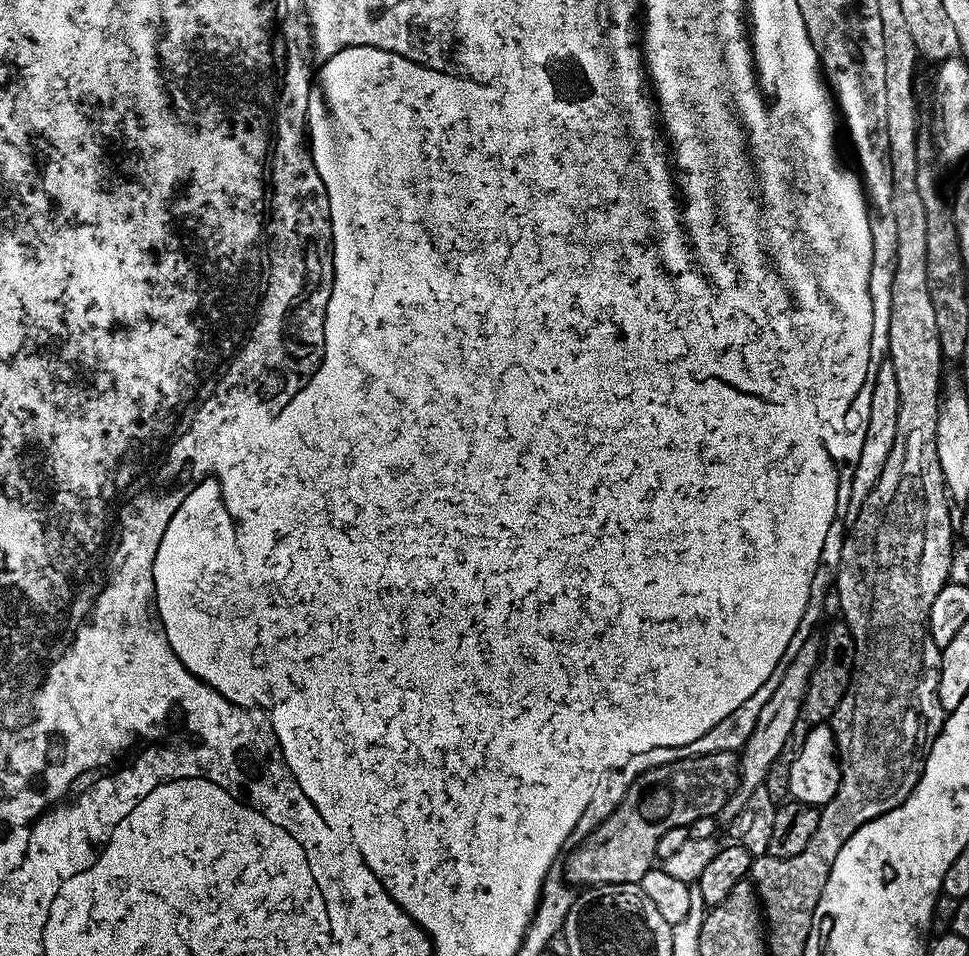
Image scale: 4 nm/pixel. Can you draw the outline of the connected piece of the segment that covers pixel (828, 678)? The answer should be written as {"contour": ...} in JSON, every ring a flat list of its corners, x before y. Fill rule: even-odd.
{"contour":[[836,622,836,625,825,636,822,636,820,661,816,663,808,679,808,689,800,707,800,720,794,726,791,736,788,737,782,754,778,754,774,766,770,766,762,785,766,790,770,790,772,800,780,802,788,796,790,766,796,760,796,754,800,750,800,744,804,740,804,735,808,733,808,729,825,723,836,713,838,702,842,702,852,678,852,659,855,653,854,638,843,622]]}

